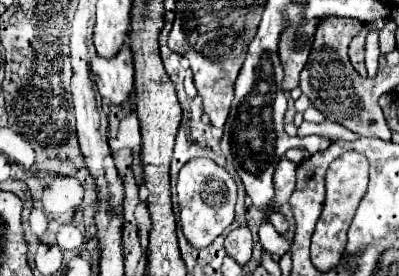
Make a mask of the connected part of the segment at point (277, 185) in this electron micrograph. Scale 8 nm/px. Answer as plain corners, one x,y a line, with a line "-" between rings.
286,157
280,159
280,165
276,165
276,177
274,177
274,189
276,189
276,197
274,203
280,207
280,213
288,219
290,223
290,231
288,231
288,239
292,241
294,237
294,219
292,219
292,211
288,205
290,195
294,193
294,185
296,185
296,163
288,161

